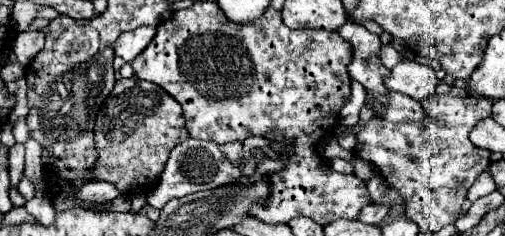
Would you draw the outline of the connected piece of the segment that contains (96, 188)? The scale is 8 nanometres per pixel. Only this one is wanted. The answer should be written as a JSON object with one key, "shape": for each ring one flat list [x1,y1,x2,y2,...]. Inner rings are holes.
{"shape":[[89,182,81,190,77,190,77,198,81,202,111,202,119,196,119,190,113,184,107,182]]}

